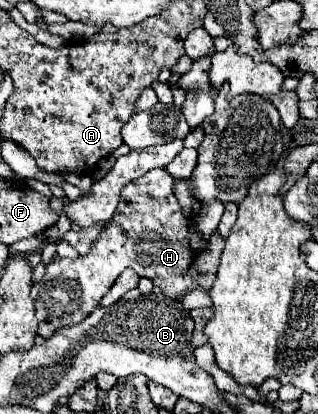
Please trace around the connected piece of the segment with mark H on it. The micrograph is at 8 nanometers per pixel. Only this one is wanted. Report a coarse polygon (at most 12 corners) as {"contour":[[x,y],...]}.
{"contour":[[152,169],[88,255],[32,287],[40,337],[86,319],[124,269],[180,301],[210,291],[206,237]]}

